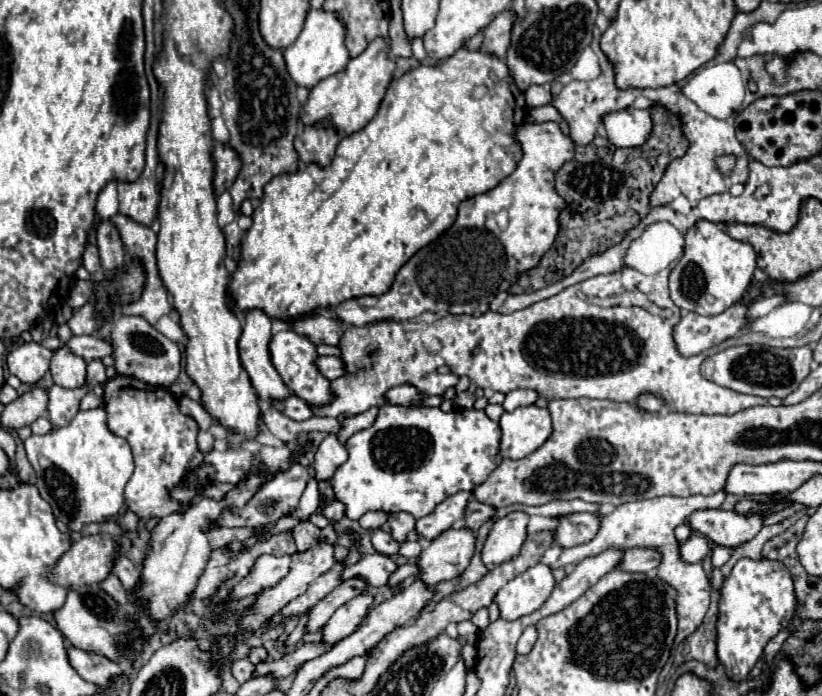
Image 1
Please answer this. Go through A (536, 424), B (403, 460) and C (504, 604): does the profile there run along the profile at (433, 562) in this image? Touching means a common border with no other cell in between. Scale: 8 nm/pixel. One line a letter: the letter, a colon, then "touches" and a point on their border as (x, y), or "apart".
A: apart
B: apart
C: apart

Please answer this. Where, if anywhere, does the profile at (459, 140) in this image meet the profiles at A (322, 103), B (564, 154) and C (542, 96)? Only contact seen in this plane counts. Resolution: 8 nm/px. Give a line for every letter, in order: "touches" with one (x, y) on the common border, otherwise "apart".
A: touches (373, 115)
B: touches (444, 230)
C: touches (524, 101)

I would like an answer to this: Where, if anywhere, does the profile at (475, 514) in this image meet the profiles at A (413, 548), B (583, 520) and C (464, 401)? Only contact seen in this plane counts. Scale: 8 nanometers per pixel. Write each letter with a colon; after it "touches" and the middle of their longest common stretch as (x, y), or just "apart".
A: apart
B: apart
C: apart

